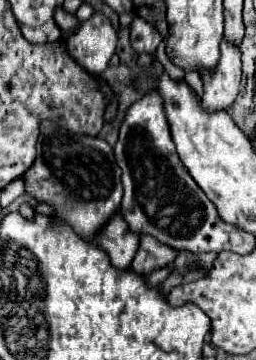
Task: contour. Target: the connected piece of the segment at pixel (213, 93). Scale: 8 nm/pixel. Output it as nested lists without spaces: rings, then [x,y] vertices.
[[[226,37],[220,43],[220,61],[214,69],[206,71],[200,69],[200,77],[204,81],[204,95],[202,95],[202,107],[206,111],[218,111],[218,109],[230,109],[234,103],[234,97],[240,89],[240,49],[230,43]]]

